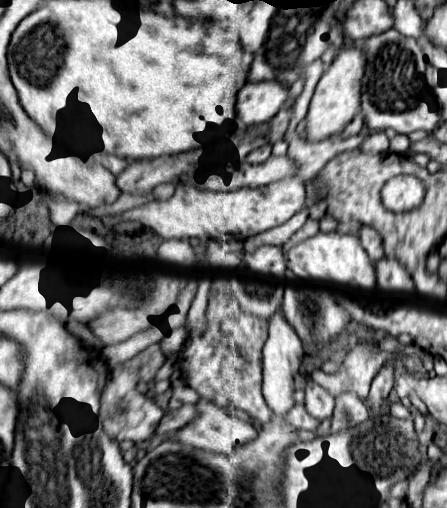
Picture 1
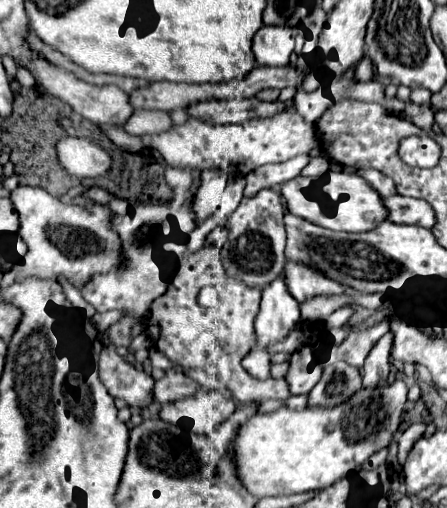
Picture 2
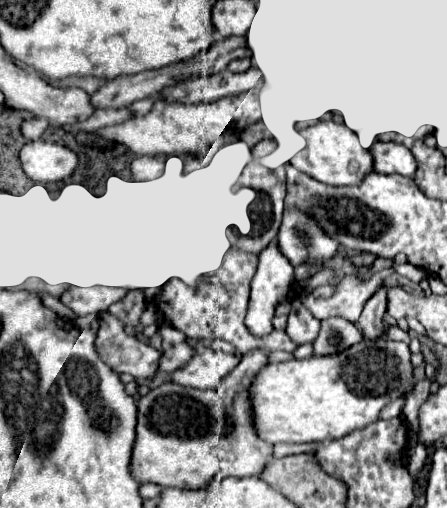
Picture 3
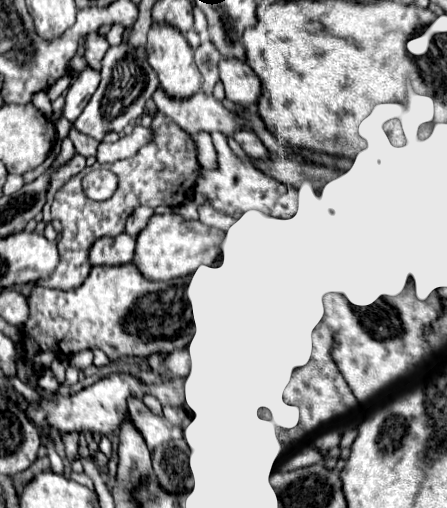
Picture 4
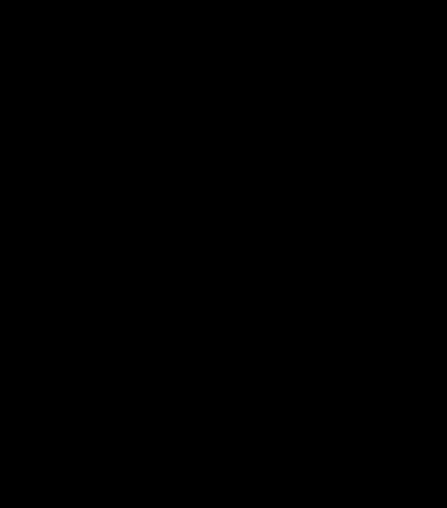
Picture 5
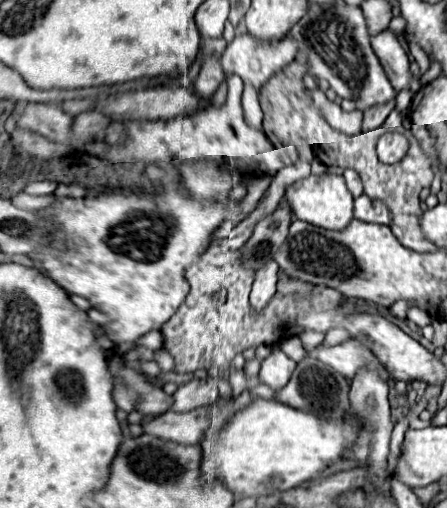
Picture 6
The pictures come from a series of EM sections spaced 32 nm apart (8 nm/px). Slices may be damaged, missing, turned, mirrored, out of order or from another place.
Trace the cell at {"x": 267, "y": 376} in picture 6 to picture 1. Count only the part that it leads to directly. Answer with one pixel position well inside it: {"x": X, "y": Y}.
{"x": 319, "y": 403}

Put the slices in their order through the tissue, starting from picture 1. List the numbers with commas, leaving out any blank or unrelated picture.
1, 3, 2, 4, 6

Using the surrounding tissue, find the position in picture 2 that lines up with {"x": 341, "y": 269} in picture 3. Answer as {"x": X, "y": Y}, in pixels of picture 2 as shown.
{"x": 352, "y": 310}

